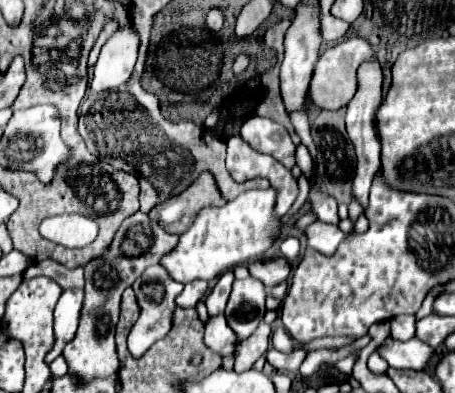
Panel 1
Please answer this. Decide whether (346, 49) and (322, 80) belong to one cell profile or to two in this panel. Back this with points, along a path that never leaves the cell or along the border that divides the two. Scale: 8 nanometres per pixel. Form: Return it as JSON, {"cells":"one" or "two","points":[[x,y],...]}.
{"cells":"one","points":[[340,68]]}

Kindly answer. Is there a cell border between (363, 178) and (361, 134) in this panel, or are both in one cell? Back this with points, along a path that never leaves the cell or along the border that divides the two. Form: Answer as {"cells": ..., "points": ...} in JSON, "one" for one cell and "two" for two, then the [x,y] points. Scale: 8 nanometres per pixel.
{"cells":"one","points":[[361,156]]}

